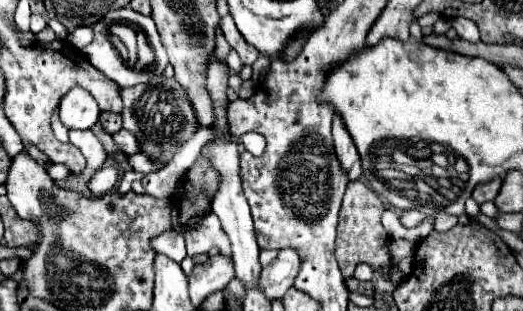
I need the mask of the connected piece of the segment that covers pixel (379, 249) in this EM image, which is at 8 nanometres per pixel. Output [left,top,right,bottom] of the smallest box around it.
[334,181,390,277]

